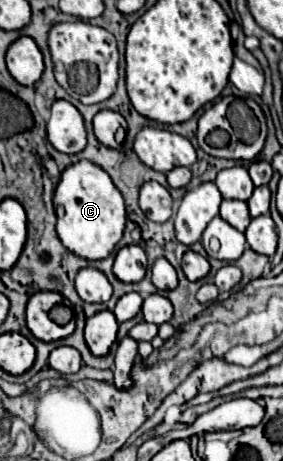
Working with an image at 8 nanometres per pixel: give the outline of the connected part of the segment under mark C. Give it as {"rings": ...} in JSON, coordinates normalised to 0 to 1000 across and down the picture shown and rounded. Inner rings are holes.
{"rings":[[[269,351],[240,360],[191,416],[191,451],[205,469],[205,512],[219,529],[269,555],[304,564],[382,560],[403,534],[424,525],[445,482],[438,434],[396,386],[325,351]]]}

